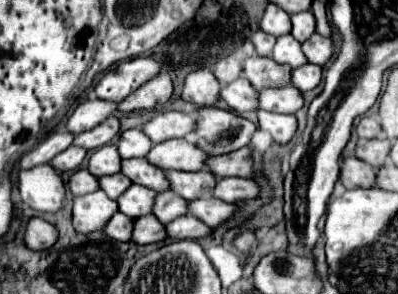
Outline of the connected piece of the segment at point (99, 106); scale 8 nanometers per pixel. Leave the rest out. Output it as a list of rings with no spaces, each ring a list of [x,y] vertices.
[[[87,100],[87,102],[77,106],[73,116],[69,118],[67,130],[73,132],[73,134],[87,132],[87,130],[99,126],[99,122],[105,122],[107,116],[111,116],[115,110],[117,110],[117,104],[113,104],[113,102]]]

